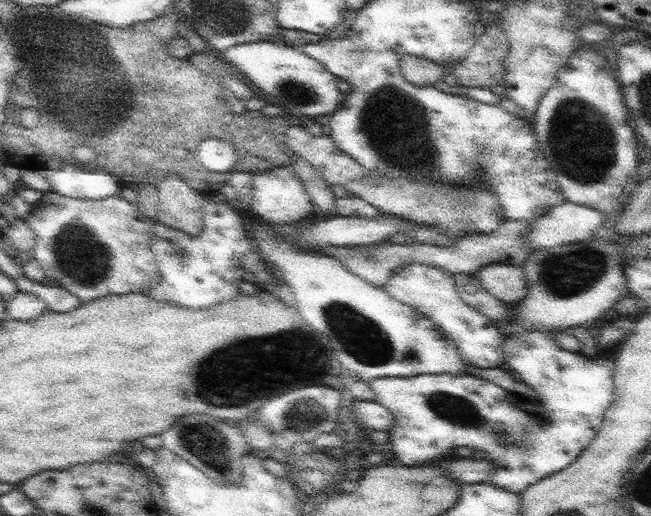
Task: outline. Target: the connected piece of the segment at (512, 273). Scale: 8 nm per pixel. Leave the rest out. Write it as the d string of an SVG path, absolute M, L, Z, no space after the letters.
M493 263L477 274L482 286L507 305L519 304L527 295L527 280L522 267L512 264Z

